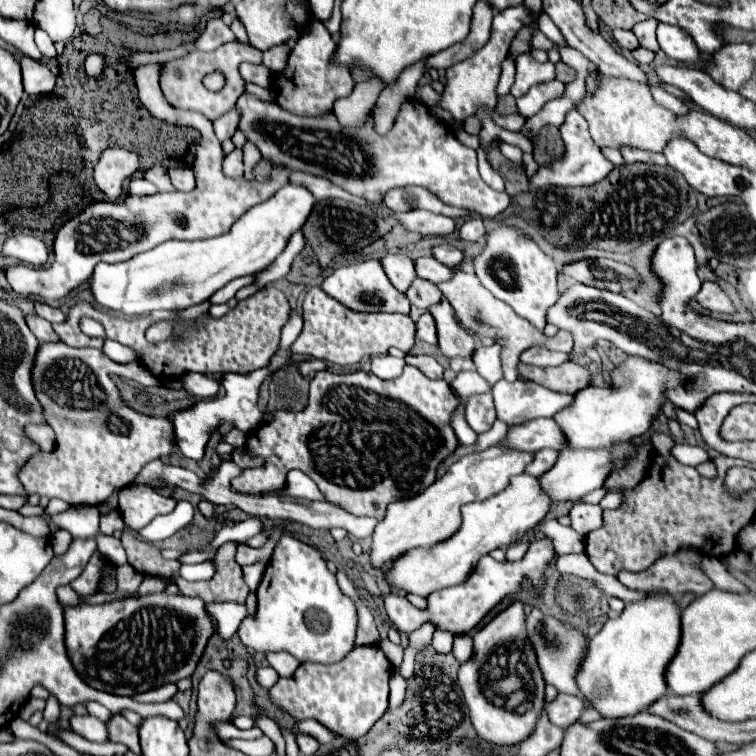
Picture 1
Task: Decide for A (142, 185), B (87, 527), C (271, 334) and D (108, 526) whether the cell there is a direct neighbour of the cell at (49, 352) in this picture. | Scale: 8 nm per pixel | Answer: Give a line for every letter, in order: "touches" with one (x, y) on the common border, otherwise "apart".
A: apart
B: touches (84, 504)
C: touches (72, 346)
D: touches (119, 517)

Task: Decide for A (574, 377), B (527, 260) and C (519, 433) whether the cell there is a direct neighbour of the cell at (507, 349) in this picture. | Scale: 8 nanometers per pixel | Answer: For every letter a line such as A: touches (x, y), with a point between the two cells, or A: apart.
A: touches (517, 371)
B: touches (506, 303)
C: apart

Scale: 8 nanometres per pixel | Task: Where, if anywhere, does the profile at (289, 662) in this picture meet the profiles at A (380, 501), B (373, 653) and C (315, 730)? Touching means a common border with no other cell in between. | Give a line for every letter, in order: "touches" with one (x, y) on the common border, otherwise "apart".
A: apart
B: touches (293, 675)
C: apart

